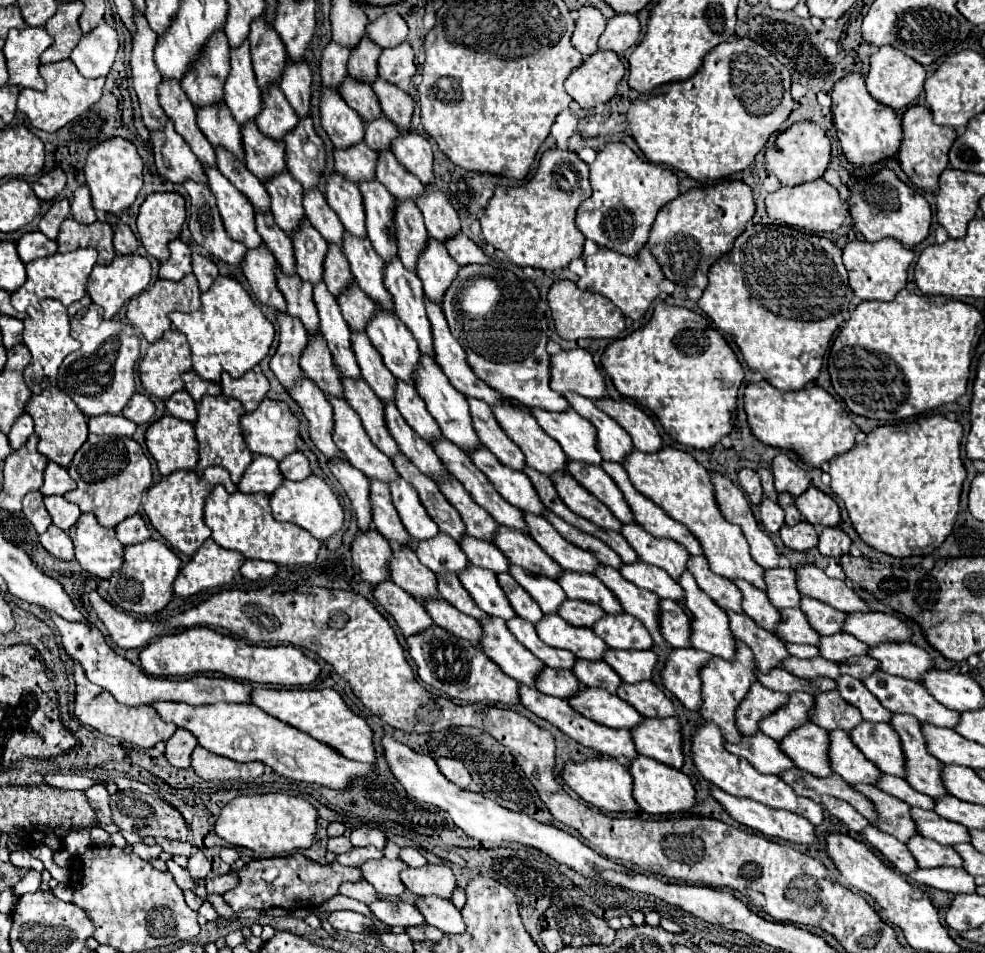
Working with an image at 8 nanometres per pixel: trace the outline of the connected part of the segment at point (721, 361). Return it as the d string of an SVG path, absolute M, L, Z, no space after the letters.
M659 304L643 328L605 348L601 364L617 392L649 408L673 440L707 450L733 430L731 418L737 410L743 366L705 316L687 308Z

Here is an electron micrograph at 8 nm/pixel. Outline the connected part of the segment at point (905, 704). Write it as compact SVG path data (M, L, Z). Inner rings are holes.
M875 670L871 676L861 680L863 686L893 714L911 714L921 722L929 722L933 726L945 726L945 728L953 728L959 720L959 714L955 710L947 710L943 704L939 704L935 698L931 698L931 694L915 680L907 680L907 678L899 678L899 676L889 676L883 670Z

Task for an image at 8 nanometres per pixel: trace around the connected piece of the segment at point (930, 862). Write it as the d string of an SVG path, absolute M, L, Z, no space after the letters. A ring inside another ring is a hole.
M919 834L907 840L907 850L915 856L919 868L935 868L935 866L961 866L961 856L951 850L951 846L943 846L939 842L927 840Z

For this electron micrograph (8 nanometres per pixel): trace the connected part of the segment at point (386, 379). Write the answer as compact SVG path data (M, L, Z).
M351 334L351 348L355 354L355 360L359 364L363 380L371 386L371 390L381 398L393 402L395 394L395 378L379 358L379 352L371 346L371 340L367 334Z

